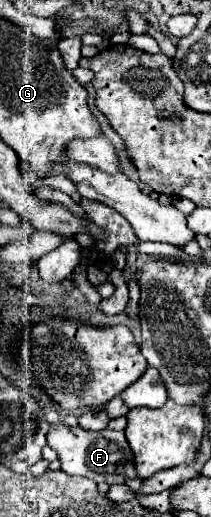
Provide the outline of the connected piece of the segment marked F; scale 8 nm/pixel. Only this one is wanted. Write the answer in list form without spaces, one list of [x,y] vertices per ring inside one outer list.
[[[52,427],[48,431],[48,445],[56,449],[58,459],[62,463],[62,471],[68,475],[82,475],[88,479],[94,479],[96,483],[108,483],[108,485],[124,485],[128,479],[136,479],[136,465],[134,465],[134,453],[128,445],[128,439],[124,437],[124,431],[84,431],[82,427]]]

